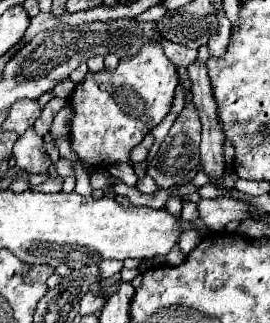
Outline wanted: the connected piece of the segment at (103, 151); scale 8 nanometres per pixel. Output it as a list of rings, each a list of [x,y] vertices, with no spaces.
[[[148,42],[134,56],[122,58],[114,70],[88,72],[70,96],[74,112],[70,122],[72,150],[94,168],[128,162],[130,150],[170,112],[178,82],[176,66],[156,42]]]

